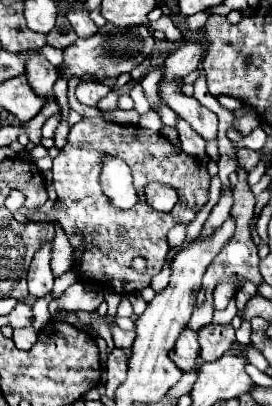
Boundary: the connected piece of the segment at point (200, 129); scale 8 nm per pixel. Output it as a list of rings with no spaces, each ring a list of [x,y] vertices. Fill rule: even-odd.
[[[182,81],[164,83],[160,87],[160,97],[164,97],[168,105],[178,113],[178,117],[188,121],[190,127],[194,127],[194,131],[204,137],[204,141],[214,141],[216,129],[218,129],[216,115],[206,107],[202,107],[194,97],[180,95],[180,87],[182,87]]]

